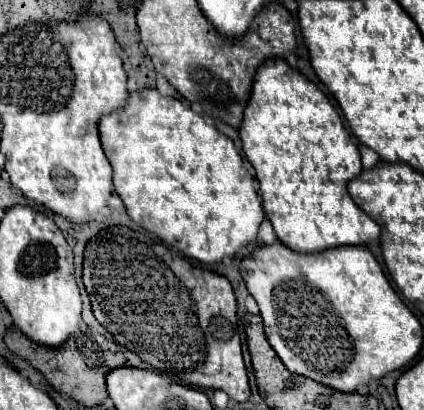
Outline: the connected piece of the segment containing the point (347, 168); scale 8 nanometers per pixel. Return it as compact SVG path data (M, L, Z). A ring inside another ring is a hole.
M269 61L269 65L261 65L261 73L257 73L257 81L253 83L253 97L249 97L249 105L245 107L245 121L241 123L239 137L243 143L241 149L255 169L265 215L279 241L289 249L319 253L341 245L365 245L369 239L379 237L379 225L359 209L347 193L347 183L361 173L361 157L353 135L345 129L325 93L305 75L291 69L287 61Z

